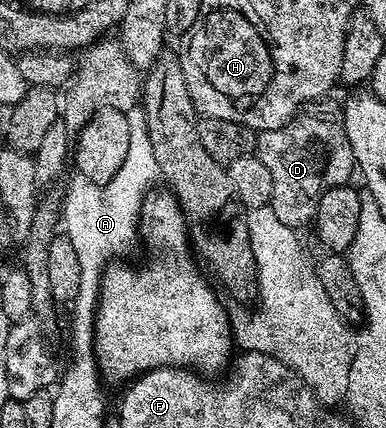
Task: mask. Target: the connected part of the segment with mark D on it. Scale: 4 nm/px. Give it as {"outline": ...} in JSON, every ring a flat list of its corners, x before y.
{"outline":[[297,114,279,129,278,134,269,135,260,144,258,155,260,161,270,170,274,178,274,194,272,195,271,208,278,218,278,222,287,228,300,230,304,223,311,221,316,214,316,201,326,190,339,184,348,184,351,181,352,171,357,171,356,155,352,143,339,119,327,120,324,116,304,116]]}

